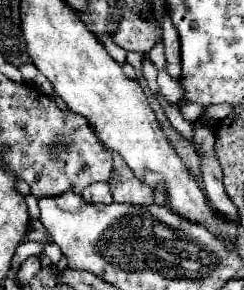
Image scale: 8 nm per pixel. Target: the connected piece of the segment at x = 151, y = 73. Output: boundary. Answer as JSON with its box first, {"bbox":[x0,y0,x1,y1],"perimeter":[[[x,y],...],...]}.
{"bbox":[142,55,159,95],"perimeter":[[[145,55],[142,62],[143,75],[147,80],[150,92],[156,95],[159,92],[159,86],[157,83],[157,68],[152,64],[151,60]]]}

